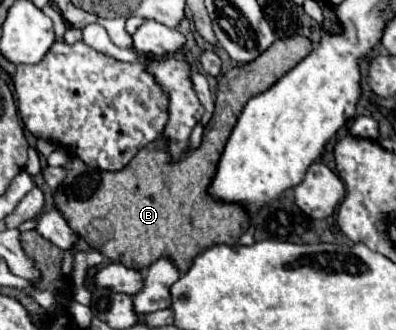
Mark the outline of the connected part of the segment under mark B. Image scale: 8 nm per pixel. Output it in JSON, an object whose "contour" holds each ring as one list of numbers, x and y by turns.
{"contour":[[296,35,290,39,280,39,274,41,262,55,258,55,258,59,240,67,232,67,220,75,216,111,210,123,204,127,202,143,196,149,188,149,180,161,172,161,166,137,158,137,140,149,138,155,116,173,88,167,78,157,72,157,64,165,68,171,66,179,54,193,56,209,64,215,72,231,88,239,92,247,96,247,96,243,90,239,90,229,94,229,94,219,98,217,98,251,108,259,132,269,144,269,160,257,170,257,184,275,190,269,190,263,204,249,218,243,236,245,238,237,250,227,252,217,246,207,238,203,226,203,208,197,208,187,216,175,218,159,246,101,272,87,310,51,312,43,306,37]]}

